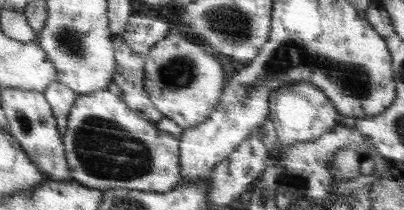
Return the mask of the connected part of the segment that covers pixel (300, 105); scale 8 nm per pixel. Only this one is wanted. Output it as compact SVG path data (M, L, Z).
M293 82L281 87L272 94L270 111L278 134L278 149L275 159L279 159L284 147L291 147L295 143L312 141L323 138L329 131L335 130L337 125L337 111L335 104L328 99L325 92L315 84L307 82Z

